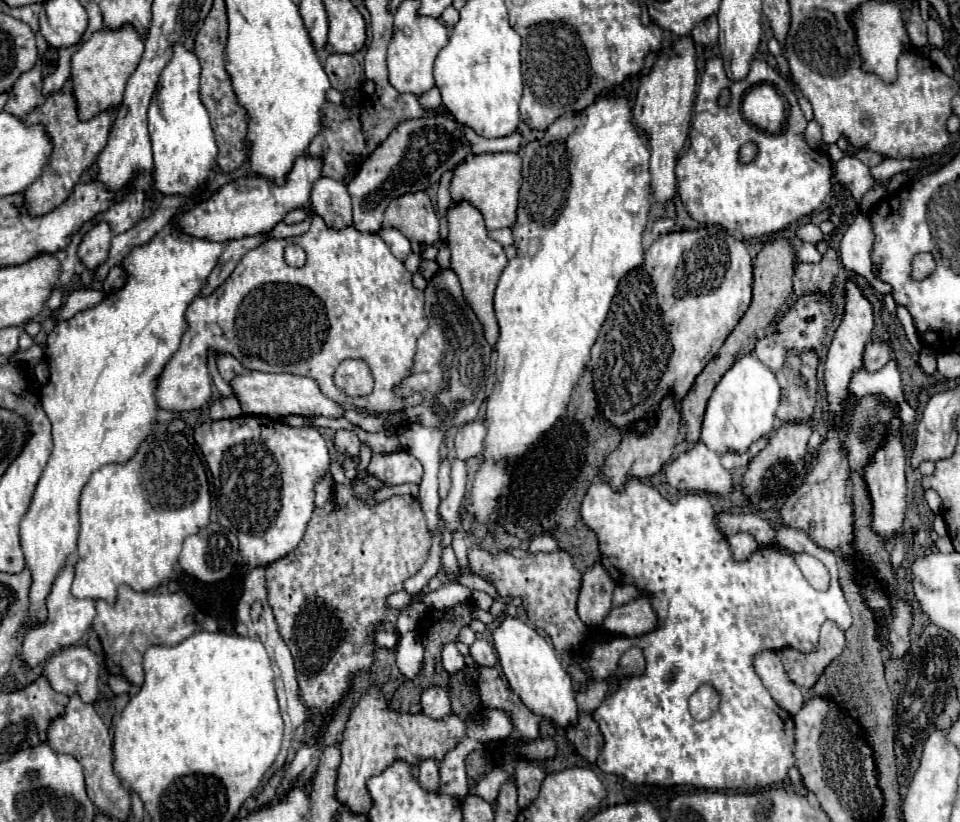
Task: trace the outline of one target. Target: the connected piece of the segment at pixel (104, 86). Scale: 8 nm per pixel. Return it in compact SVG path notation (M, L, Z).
M122 25L120 29L100 29L96 31L72 57L72 91L78 101L78 111L90 117L88 105L96 103L98 109L108 109L118 105L124 95L128 77L138 67L144 53L144 39L132 25Z

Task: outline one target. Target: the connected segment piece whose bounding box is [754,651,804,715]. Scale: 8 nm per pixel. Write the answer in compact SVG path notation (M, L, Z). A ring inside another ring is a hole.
M760 651L754 659L754 671L762 679L772 699L790 715L796 715L804 703L802 689L796 687L784 673L782 661L776 651Z

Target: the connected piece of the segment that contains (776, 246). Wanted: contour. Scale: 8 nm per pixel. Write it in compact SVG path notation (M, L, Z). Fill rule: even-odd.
M776 239L772 243L766 243L762 247L762 251L756 255L756 261L754 261L754 281L752 281L752 303L750 303L748 311L744 313L740 323L734 327L734 331L728 335L728 339L722 345L722 349L718 351L718 355L696 377L696 381L694 381L692 389L688 391L688 395L680 401L682 431L684 431L684 439L688 443L696 443L700 439L700 429L702 429L702 417L704 417L704 411L706 411L706 403L708 403L714 387L722 379L722 375L734 365L734 361L738 361L740 357L750 355L754 351L756 341L766 335L766 331L772 327L776 315L786 307L786 301L792 295L794 263L796 263L794 249L792 249L792 245L786 239Z

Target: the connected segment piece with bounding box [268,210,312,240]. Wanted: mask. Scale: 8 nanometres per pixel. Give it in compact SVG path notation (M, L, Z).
M309 210L306 219L295 225L287 225L285 223L280 223L272 229L268 234L268 240L279 239L279 238L291 238L299 236L308 231L311 223L312 213Z

